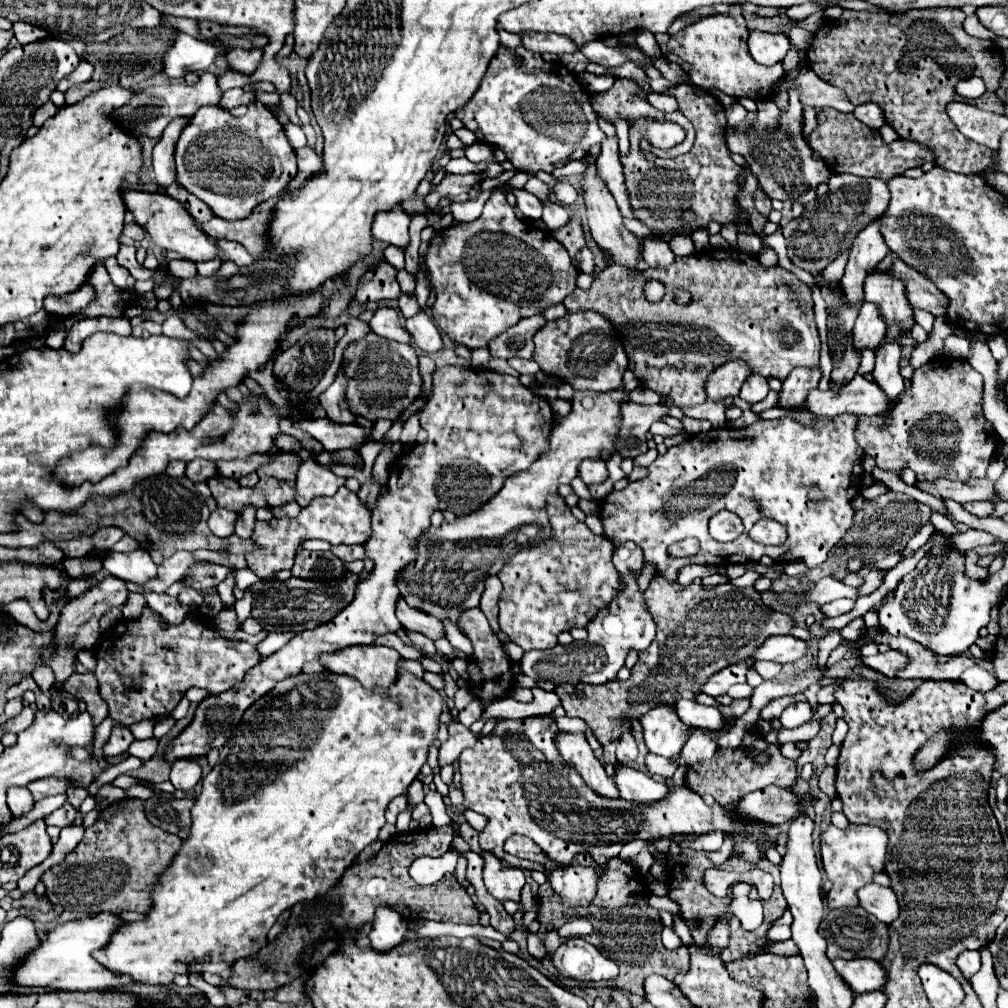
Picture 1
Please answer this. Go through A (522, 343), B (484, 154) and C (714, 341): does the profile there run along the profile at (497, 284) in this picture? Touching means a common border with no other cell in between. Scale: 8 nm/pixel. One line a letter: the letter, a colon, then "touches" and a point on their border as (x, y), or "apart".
A: touches (512, 325)
B: apart
C: touches (569, 294)

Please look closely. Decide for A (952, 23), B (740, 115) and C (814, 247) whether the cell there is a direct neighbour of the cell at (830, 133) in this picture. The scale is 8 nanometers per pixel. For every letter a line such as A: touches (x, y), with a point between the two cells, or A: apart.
A: touches (921, 143)
B: apart
C: touches (859, 175)

